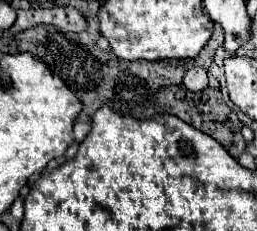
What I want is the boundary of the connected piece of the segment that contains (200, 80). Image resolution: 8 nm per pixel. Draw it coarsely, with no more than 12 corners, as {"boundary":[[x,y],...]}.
{"boundary":[[191,67],[185,73],[183,85],[189,91],[207,87],[207,73],[203,67]]}

